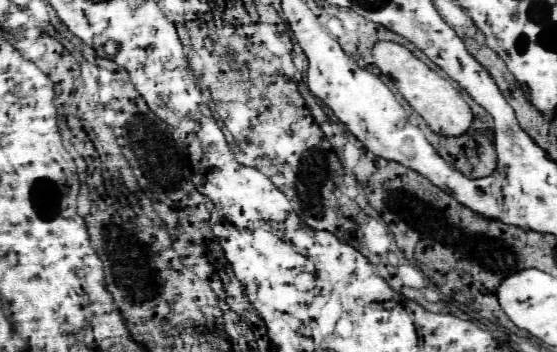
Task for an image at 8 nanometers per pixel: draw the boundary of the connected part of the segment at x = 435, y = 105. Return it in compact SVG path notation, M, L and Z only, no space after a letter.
M377 42L373 48L373 64L381 70L381 74L389 76L395 82L411 108L421 114L421 118L433 128L433 132L441 136L461 136L469 130L473 112L463 100L461 92L455 88L457 82L453 78L430 68L425 62L415 58L411 50L397 42Z

